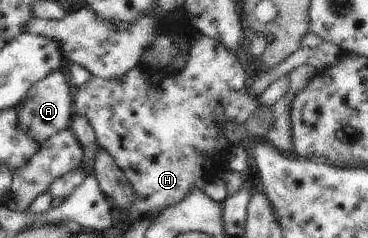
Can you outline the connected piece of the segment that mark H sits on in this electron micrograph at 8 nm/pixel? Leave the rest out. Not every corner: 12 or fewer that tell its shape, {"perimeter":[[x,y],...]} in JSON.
{"perimeter":[[202,36],[174,72],[73,88],[74,114],[155,219],[218,178],[260,108]]}

